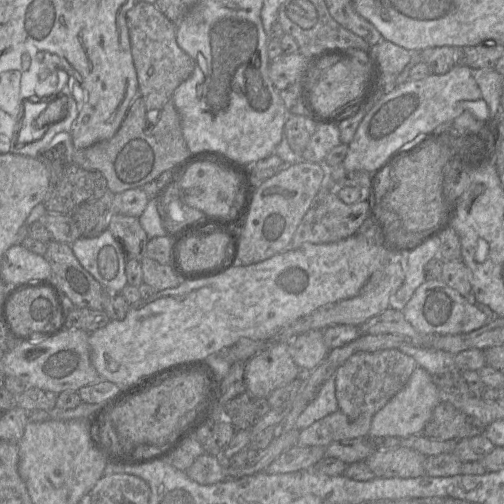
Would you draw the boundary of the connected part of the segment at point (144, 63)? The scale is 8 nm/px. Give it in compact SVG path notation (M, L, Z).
M137 1L126 13L126 23L139 84L139 96L145 102L148 123L156 123L156 112L171 100L174 90L192 74L194 61L176 42L176 24L155 4Z

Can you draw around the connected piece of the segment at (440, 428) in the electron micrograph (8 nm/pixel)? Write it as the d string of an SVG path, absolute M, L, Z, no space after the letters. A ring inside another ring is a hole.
M440 402L421 434L432 440L454 440L478 436L487 425L477 418L467 415L449 402Z

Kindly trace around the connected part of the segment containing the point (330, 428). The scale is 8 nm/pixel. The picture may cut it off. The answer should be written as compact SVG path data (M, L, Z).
M338 409L336 412L300 430L295 446L326 447L341 440L366 438L369 436L373 415L362 414L356 419L351 419Z

